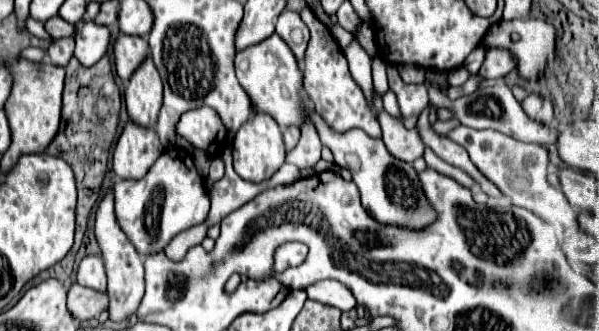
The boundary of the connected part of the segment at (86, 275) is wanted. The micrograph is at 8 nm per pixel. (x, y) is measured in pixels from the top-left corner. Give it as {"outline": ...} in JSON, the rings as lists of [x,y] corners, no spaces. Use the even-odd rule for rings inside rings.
{"outline":[[[89,255],[81,261],[79,271],[77,271],[77,283],[95,291],[105,293],[107,287],[107,279],[105,279],[105,265],[101,263],[99,257]]]}

